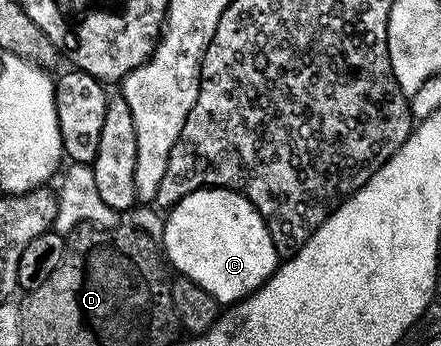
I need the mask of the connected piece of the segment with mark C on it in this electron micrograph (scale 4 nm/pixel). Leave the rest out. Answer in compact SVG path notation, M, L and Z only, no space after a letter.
M194 190L166 211L163 222L161 249L170 269L205 288L220 304L234 304L248 298L271 278L281 261L273 248L267 221L237 190Z

